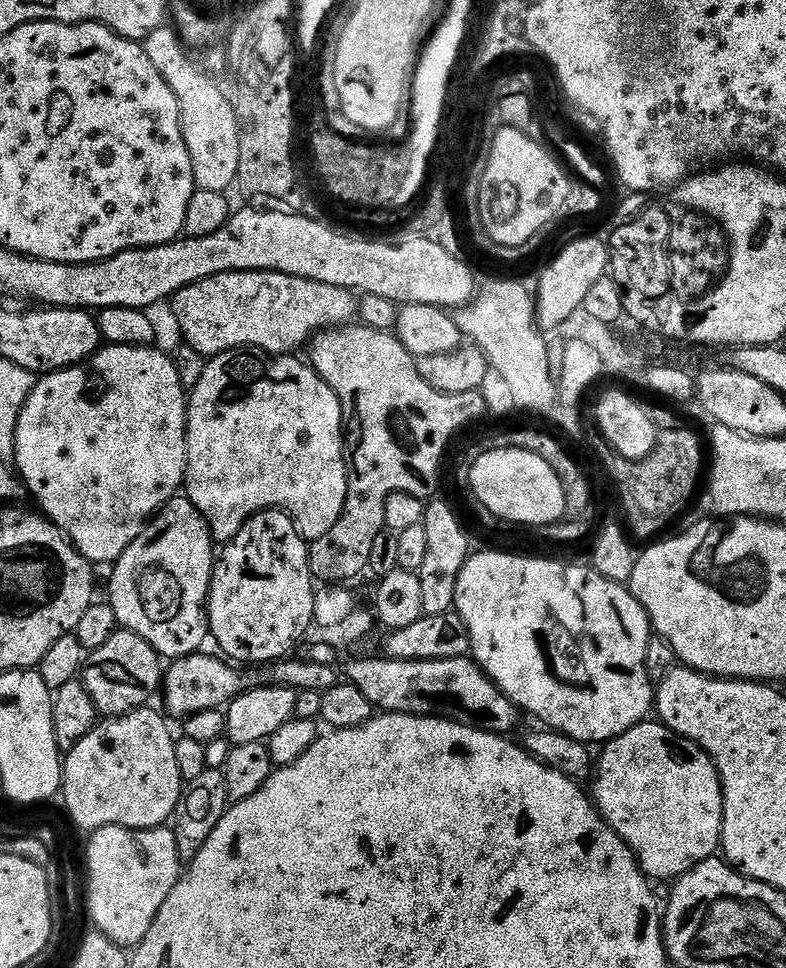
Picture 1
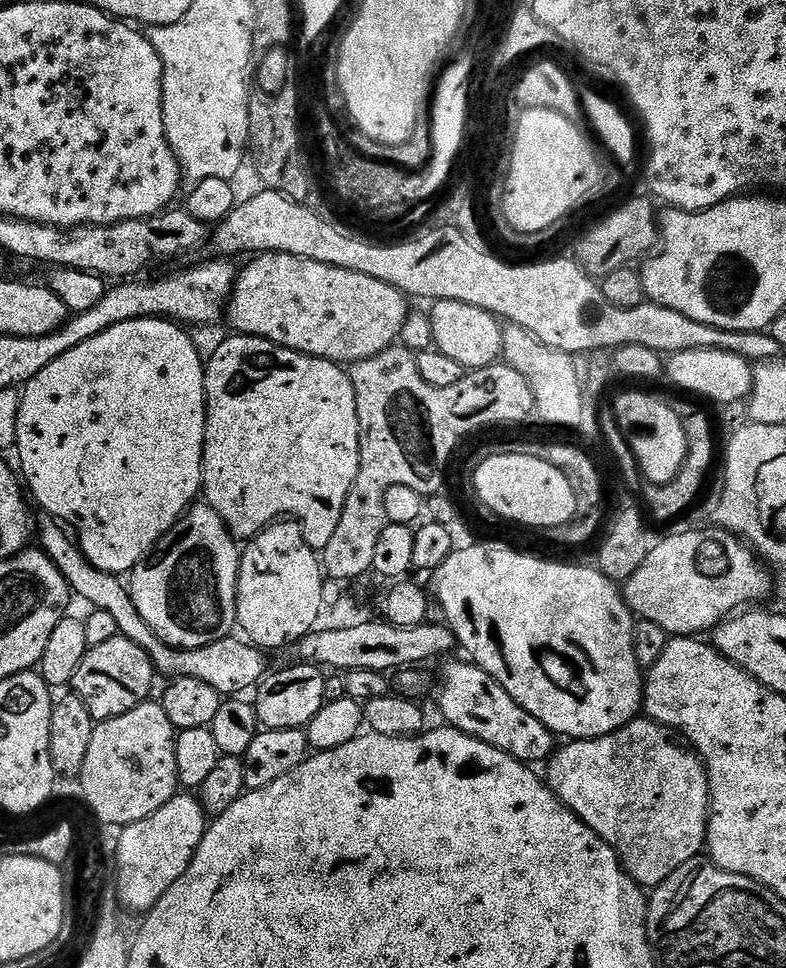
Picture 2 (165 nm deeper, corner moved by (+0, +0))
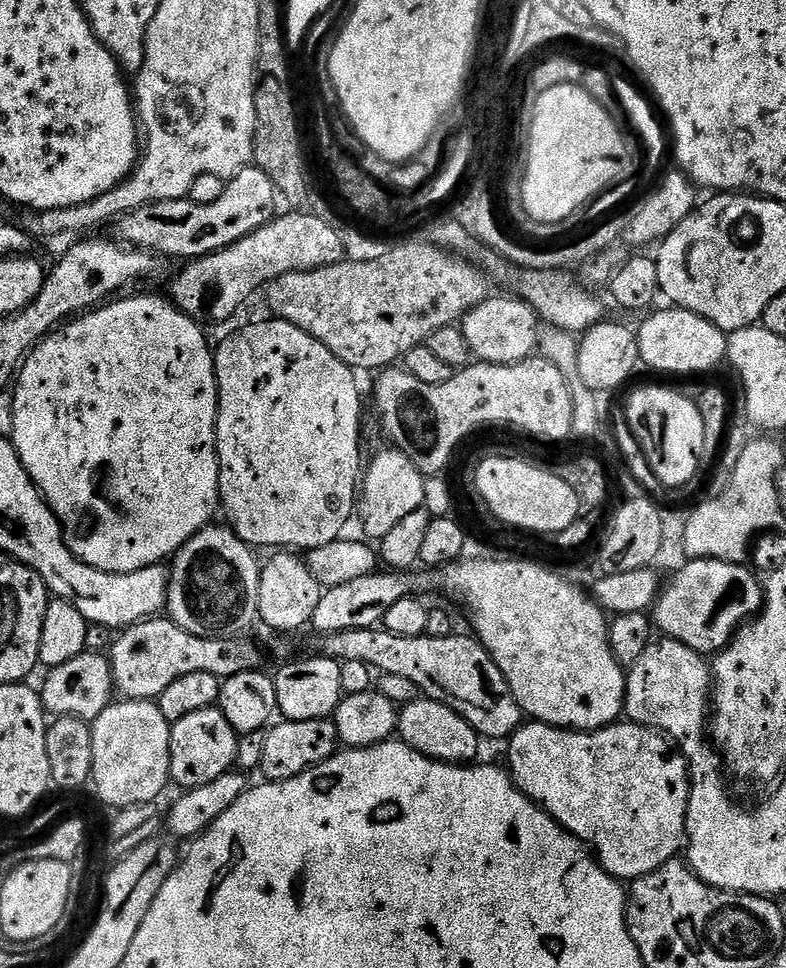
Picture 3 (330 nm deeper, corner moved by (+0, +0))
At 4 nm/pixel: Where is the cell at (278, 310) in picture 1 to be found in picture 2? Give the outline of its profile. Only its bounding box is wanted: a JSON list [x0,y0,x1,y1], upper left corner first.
[226,252,410,366]

